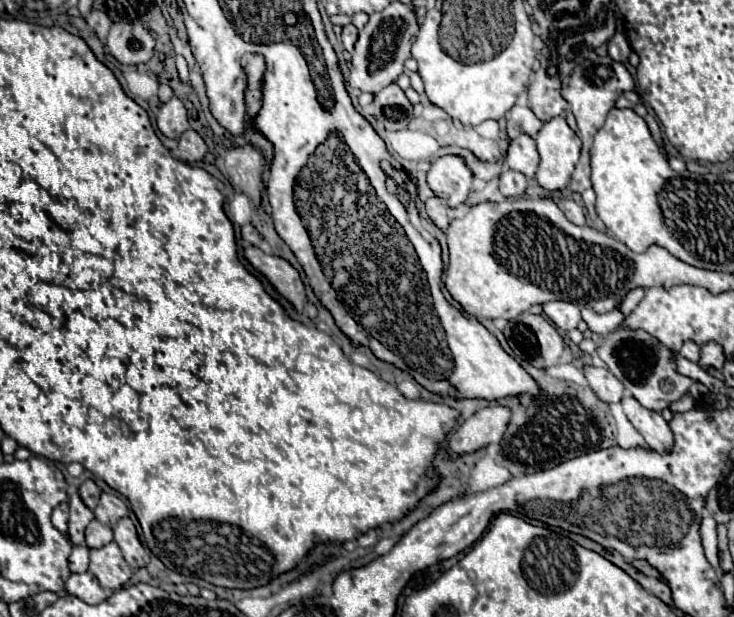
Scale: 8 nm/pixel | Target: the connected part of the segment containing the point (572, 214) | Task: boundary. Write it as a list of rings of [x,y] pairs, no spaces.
[[[565,199],[565,201],[561,203],[561,207],[563,207],[565,217],[567,217],[571,223],[575,223],[575,225],[585,225],[585,211],[583,211],[581,205],[577,205],[577,203],[571,201],[571,199]]]

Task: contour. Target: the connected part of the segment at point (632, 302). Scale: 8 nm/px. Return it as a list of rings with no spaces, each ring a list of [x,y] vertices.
[[[635,287],[635,289],[631,289],[623,299],[621,299],[621,303],[619,303],[619,311],[621,313],[631,313],[635,307],[637,307],[637,303],[645,297],[645,291],[647,289],[643,289],[643,287]]]

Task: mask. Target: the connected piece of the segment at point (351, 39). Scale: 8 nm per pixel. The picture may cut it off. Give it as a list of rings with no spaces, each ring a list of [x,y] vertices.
[[[355,25],[343,27],[341,41],[343,41],[343,45],[345,45],[347,51],[353,51],[353,45],[355,45],[355,41],[357,41],[357,29],[355,29]]]

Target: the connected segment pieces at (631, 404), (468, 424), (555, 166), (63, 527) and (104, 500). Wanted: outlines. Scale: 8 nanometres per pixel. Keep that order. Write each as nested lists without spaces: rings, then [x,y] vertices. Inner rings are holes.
[[[623,397],[621,405],[623,405],[625,415],[635,425],[635,429],[643,435],[643,439],[651,451],[671,453],[675,439],[673,439],[673,433],[669,429],[669,423],[661,417],[661,413],[645,409],[633,397]]]
[[[501,405],[479,409],[449,437],[449,459],[483,449],[491,443],[499,443],[509,423],[511,411]]]
[[[555,117],[543,125],[535,141],[541,155],[537,183],[547,191],[563,191],[581,157],[581,139],[563,117]]]
[[[61,503],[59,507],[53,509],[53,515],[51,515],[51,521],[55,525],[55,529],[59,529],[61,533],[67,531],[67,519],[69,519],[69,505],[67,503]]]
[[[101,493],[101,501],[99,501],[99,505],[95,507],[93,513],[95,513],[95,519],[97,521],[113,527],[121,517],[125,517],[129,513],[129,507],[117,495]]]

